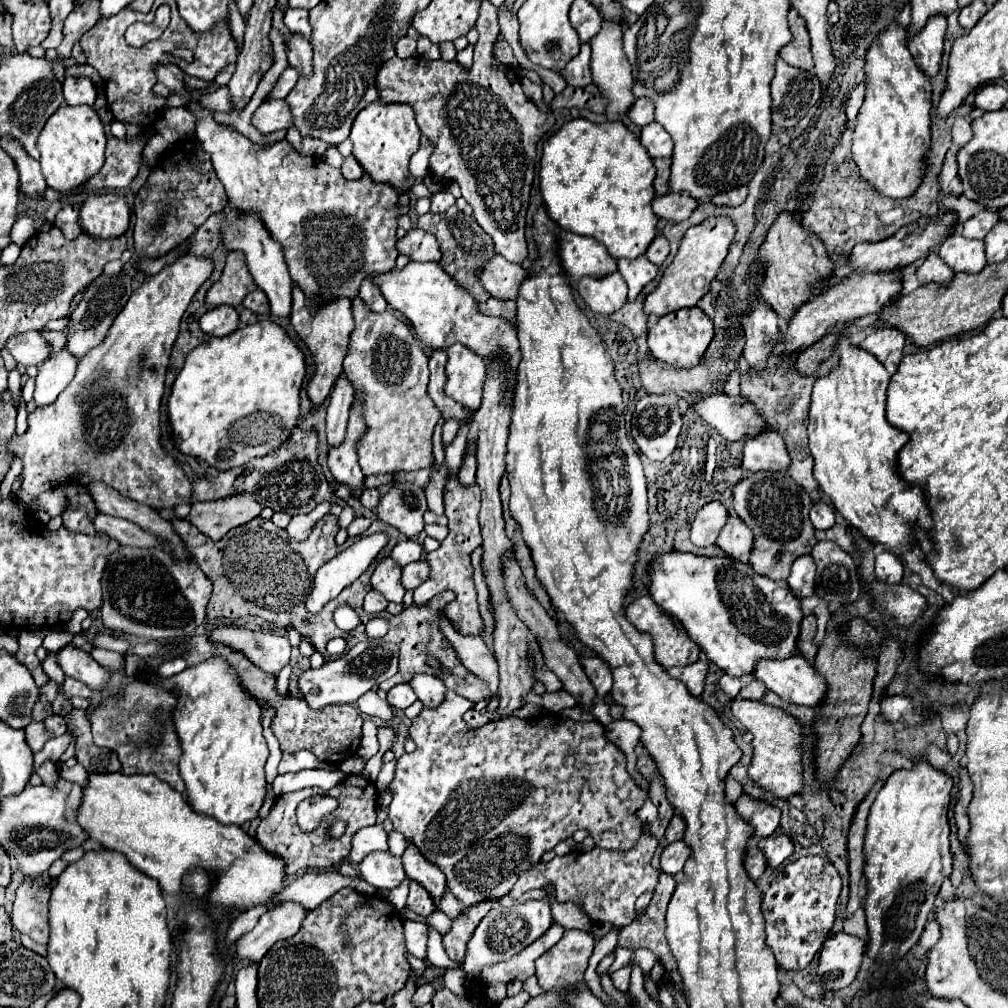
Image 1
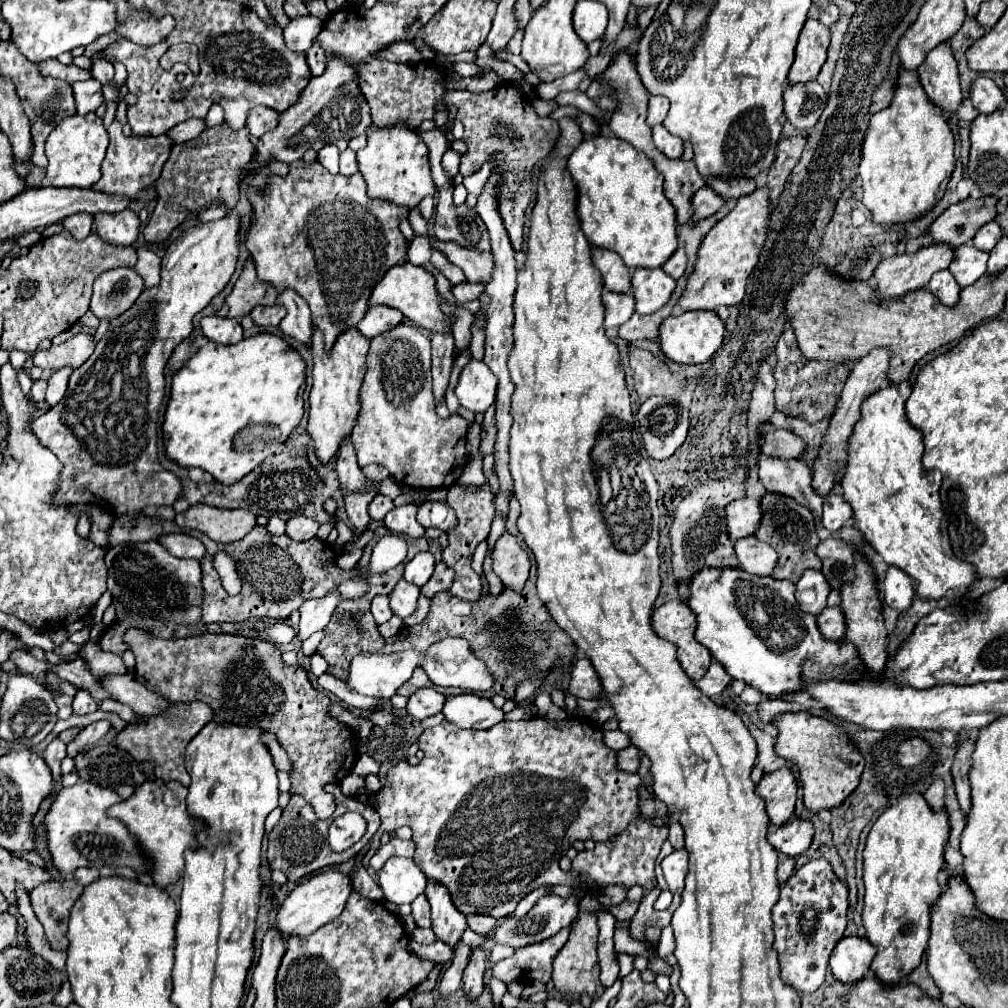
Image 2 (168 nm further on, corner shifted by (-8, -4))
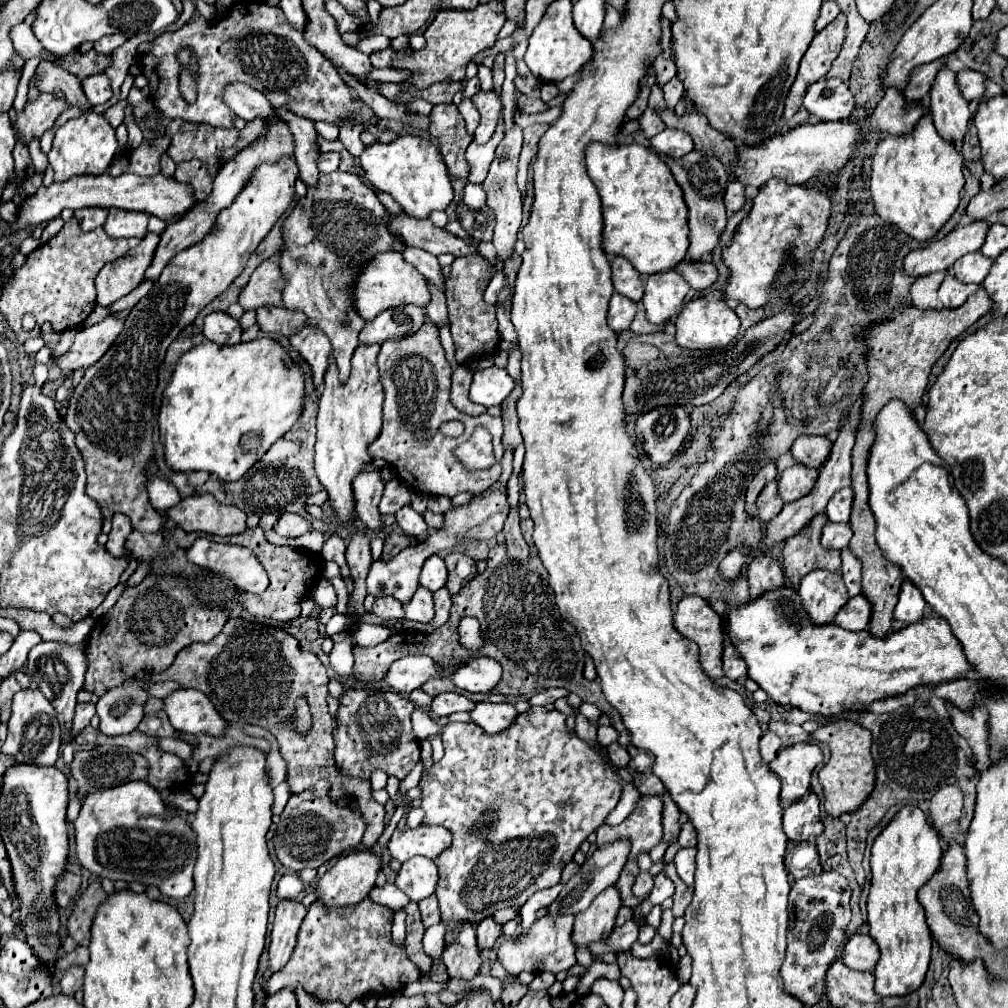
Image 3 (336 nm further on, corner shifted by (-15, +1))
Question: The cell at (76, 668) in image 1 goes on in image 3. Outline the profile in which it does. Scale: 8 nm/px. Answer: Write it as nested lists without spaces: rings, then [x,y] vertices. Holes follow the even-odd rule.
[[[178,689],[166,695],[164,711],[174,729],[188,733],[208,731],[212,735],[220,735],[228,725],[212,707],[212,703],[196,689]]]

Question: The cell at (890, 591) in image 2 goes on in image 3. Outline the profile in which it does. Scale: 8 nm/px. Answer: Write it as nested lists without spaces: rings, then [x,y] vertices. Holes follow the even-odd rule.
[[[904,579],[900,593],[898,593],[898,605],[894,609],[894,617],[906,623],[916,623],[922,617],[922,609],[924,609],[926,601],[922,597],[922,593],[908,581]]]

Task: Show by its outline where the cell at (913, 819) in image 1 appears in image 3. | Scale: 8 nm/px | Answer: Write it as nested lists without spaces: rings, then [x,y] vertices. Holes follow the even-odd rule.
[[[916,805],[902,807],[874,839],[870,857],[872,885],[868,895],[868,925],[870,937],[880,947],[874,977],[876,993],[882,997],[908,995],[924,981],[930,961],[932,935],[926,925],[924,907],[918,903],[916,893],[936,875],[940,857],[940,835],[928,821],[926,813]]]

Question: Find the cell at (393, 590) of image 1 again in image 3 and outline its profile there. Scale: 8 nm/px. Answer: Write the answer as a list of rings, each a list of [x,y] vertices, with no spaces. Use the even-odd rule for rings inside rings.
[[[418,585],[416,593],[412,595],[412,599],[402,605],[406,619],[420,621],[420,623],[428,623],[434,617],[434,609],[432,607],[434,607],[434,603],[432,603],[432,591],[424,589],[422,585]]]

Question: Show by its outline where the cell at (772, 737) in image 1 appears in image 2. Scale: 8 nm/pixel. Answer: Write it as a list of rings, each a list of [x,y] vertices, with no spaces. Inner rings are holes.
[[[807,712],[781,714],[773,722],[779,730],[775,750],[779,756],[793,760],[801,772],[803,802],[813,814],[837,808],[857,788],[865,760],[847,732],[825,718],[815,718]]]

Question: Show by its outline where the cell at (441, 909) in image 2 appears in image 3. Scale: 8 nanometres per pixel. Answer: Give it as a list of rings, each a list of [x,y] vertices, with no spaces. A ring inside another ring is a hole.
[[[460,923],[456,925],[456,939],[444,947],[442,961],[448,969],[450,977],[462,977],[472,979],[480,969],[480,953],[476,947],[476,927],[472,923]]]

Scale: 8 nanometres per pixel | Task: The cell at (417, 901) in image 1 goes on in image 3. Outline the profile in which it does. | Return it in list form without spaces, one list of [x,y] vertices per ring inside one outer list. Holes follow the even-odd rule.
[[[434,895],[422,899],[422,901],[418,903],[418,907],[420,907],[422,921],[424,921],[426,927],[432,927],[432,925],[440,923],[440,909],[438,909],[438,901],[436,901]]]

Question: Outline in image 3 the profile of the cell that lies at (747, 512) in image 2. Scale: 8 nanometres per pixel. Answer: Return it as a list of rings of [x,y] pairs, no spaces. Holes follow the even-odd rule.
[[[776,481],[768,483],[768,485],[764,487],[764,491],[762,491],[762,493],[758,495],[758,499],[756,499],[758,519],[760,519],[762,523],[768,523],[770,519],[774,519],[774,517],[780,513],[782,505],[784,505],[784,501],[780,499],[780,495],[778,495],[778,491],[776,491]]]

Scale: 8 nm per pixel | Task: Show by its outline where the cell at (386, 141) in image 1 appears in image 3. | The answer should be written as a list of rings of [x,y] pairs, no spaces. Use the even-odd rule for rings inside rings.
[[[404,135],[388,145],[384,145],[384,143],[366,145],[360,155],[360,165],[366,171],[368,181],[376,189],[390,193],[394,197],[394,201],[398,201],[400,207],[410,217],[426,219],[430,211],[446,209],[454,197],[448,169],[440,157],[436,145],[426,137]]]

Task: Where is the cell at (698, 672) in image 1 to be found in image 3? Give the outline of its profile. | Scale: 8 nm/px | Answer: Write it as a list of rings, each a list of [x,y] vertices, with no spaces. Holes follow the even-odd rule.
[[[724,643],[724,655],[722,655],[722,669],[724,669],[724,677],[736,681],[742,675],[746,675],[746,667],[742,659],[736,659],[736,651],[732,647],[732,643]]]

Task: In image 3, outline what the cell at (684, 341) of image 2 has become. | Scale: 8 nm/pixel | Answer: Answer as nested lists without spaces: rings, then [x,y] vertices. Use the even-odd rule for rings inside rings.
[[[698,297],[688,301],[680,311],[680,315],[676,317],[676,343],[684,349],[694,349],[694,351],[724,349],[738,335],[738,329],[740,329],[740,319],[724,301],[710,303],[704,297]]]

